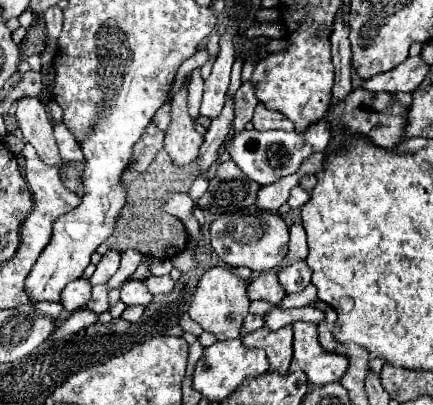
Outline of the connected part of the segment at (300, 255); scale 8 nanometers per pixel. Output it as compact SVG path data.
M302 223L293 225L290 228L288 254L282 260L280 268L282 269L294 262L305 260L307 254L307 237Z

